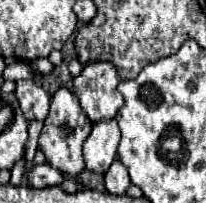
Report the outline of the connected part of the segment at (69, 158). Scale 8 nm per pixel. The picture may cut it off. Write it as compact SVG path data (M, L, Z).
M58 89L50 101L50 113L44 121L44 129L38 139L38 147L44 151L46 161L60 169L68 177L76 177L84 169L84 157L82 157L82 143L90 135L92 121L82 111L76 95L68 89Z

